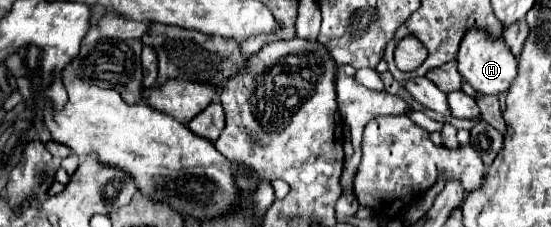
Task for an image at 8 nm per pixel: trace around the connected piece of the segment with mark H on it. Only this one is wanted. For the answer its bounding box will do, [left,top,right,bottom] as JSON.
[456,29,516,95]

